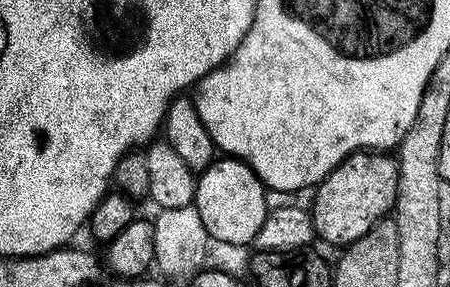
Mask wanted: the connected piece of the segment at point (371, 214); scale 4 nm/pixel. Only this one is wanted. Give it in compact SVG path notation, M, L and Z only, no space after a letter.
M357 152L343 158L315 187L310 213L316 238L343 248L366 236L372 225L389 217L395 207L399 175L397 159L388 152Z

